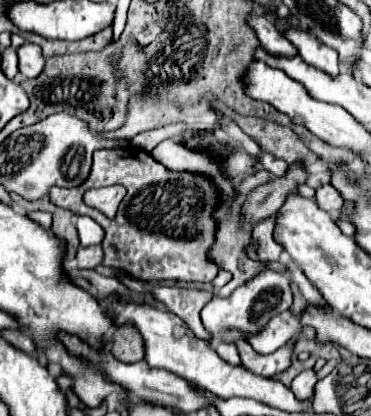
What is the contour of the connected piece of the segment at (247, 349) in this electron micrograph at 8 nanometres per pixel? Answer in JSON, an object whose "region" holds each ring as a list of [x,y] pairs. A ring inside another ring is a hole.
{"region":[[[241,338],[236,342],[240,358],[242,358],[242,364],[246,368],[250,368],[254,374],[260,374],[260,376],[274,376],[274,374],[286,370],[290,366],[290,362],[292,362],[292,354],[290,354],[292,352],[292,344],[294,342],[282,346],[280,350],[276,350],[272,354],[262,356],[262,354],[256,354],[246,340]]]}

